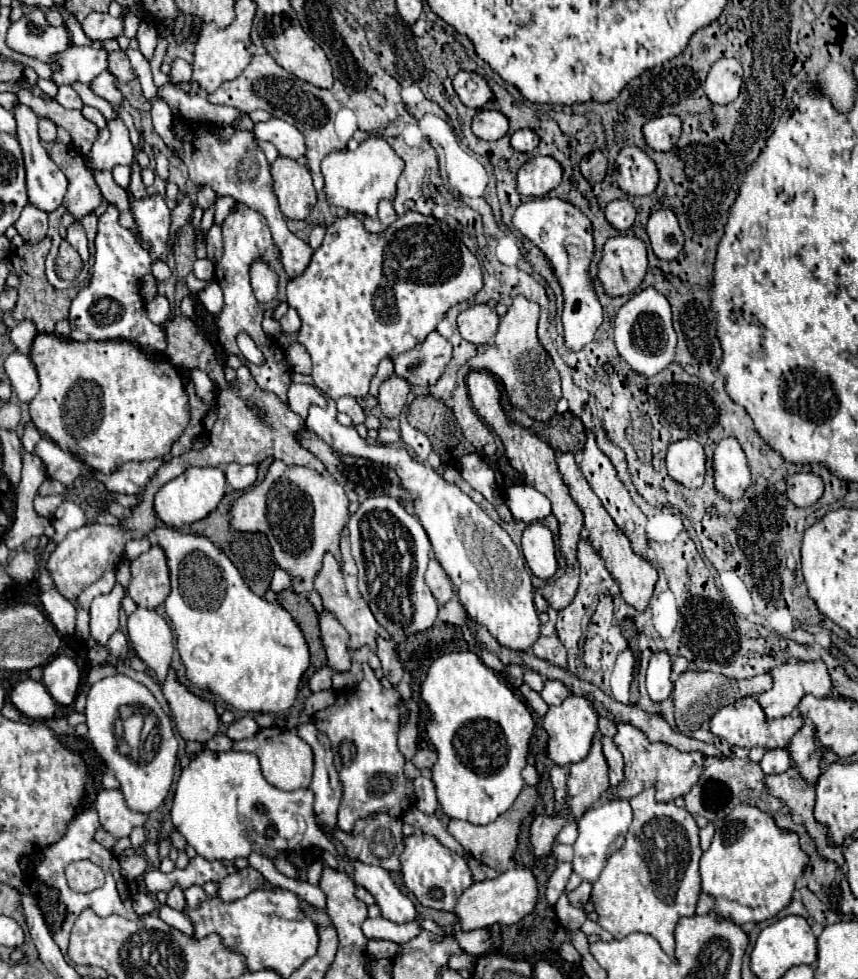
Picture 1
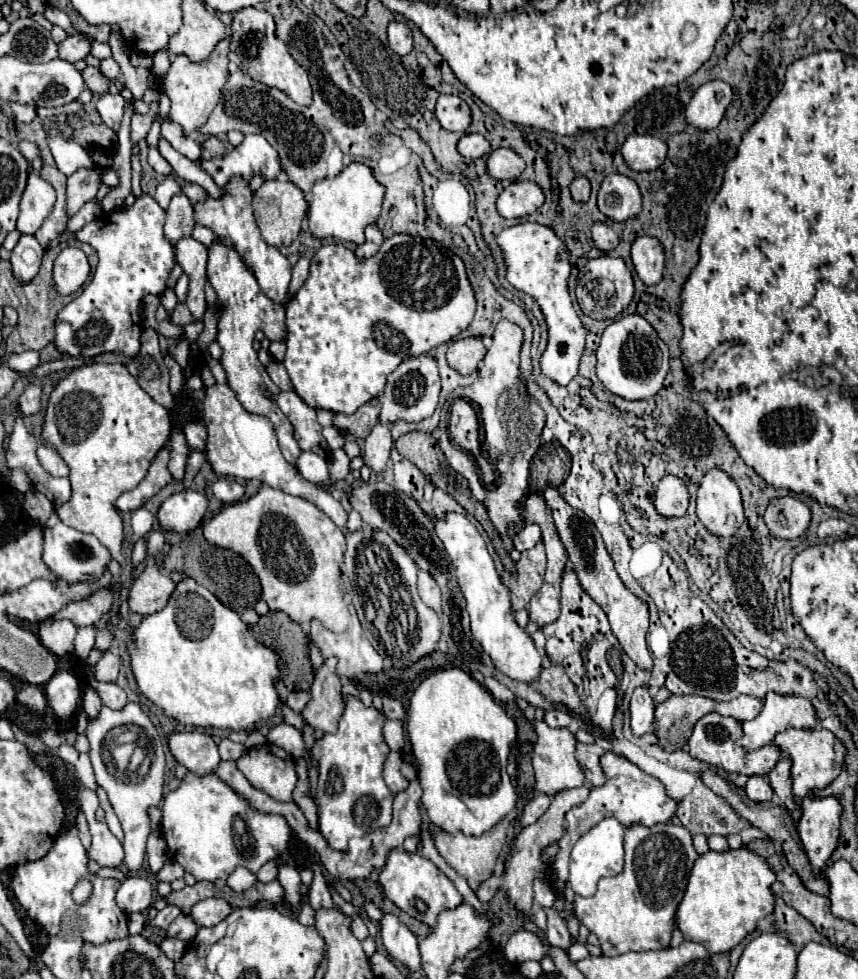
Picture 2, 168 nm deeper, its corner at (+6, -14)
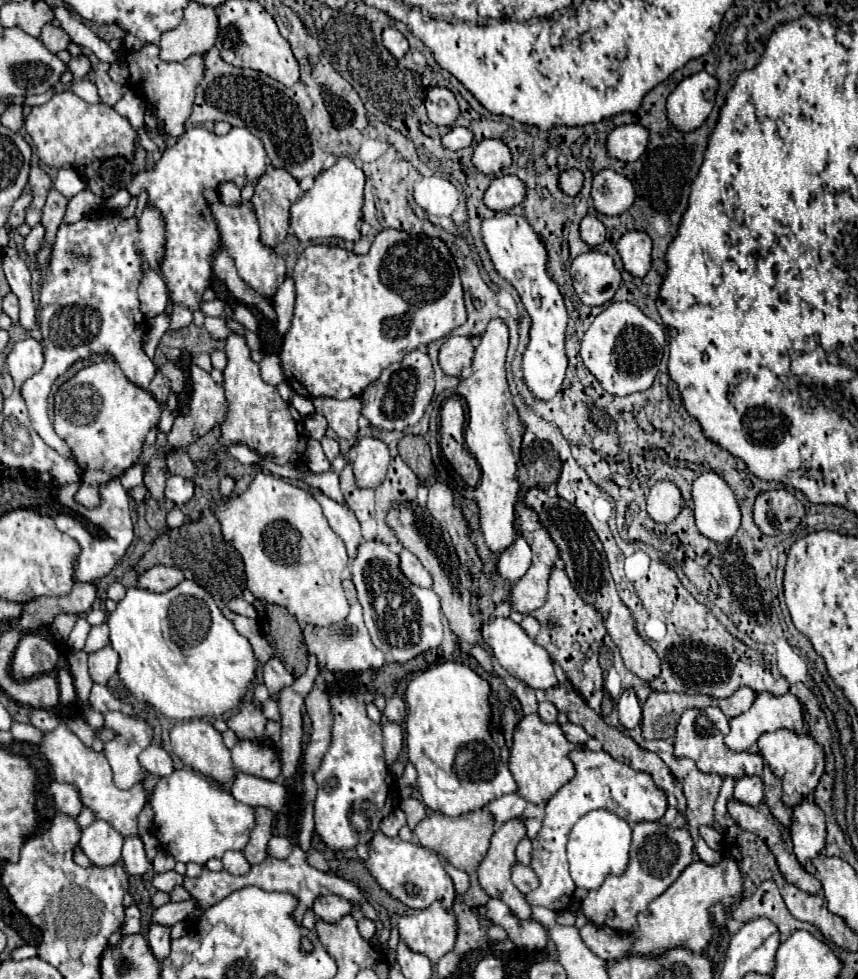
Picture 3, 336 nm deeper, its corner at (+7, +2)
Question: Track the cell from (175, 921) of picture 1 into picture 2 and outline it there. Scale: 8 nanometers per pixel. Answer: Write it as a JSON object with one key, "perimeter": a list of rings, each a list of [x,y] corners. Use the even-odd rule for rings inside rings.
{"perimeter":[[[165,936],[161,940],[161,950],[175,962],[181,960],[181,956],[185,954],[185,948],[187,948],[187,944],[183,940],[173,940],[173,936]]]}

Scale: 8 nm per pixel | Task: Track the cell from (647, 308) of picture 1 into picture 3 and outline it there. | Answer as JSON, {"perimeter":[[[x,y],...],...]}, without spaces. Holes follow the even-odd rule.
{"perimeter":[[[614,302],[592,320],[582,338],[580,356],[584,366],[608,394],[628,396],[652,386],[664,346],[664,330],[652,318],[642,314],[642,310],[630,302]]]}

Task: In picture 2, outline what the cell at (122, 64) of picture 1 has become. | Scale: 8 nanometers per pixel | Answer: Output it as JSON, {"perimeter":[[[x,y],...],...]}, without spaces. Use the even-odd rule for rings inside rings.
{"perimeter":[[[87,66],[83,70],[83,78],[85,78],[85,84],[91,92],[97,92],[97,94],[107,94],[109,92],[109,78],[103,76],[99,68]]]}

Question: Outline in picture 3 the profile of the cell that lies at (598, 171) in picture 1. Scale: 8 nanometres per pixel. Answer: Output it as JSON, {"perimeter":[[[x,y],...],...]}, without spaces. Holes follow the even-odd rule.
{"perimeter":[[[572,168],[572,170],[564,170],[564,172],[560,174],[558,184],[560,184],[560,190],[562,190],[564,194],[576,196],[576,194],[582,190],[582,180],[584,180],[582,172],[576,170],[576,168]]]}

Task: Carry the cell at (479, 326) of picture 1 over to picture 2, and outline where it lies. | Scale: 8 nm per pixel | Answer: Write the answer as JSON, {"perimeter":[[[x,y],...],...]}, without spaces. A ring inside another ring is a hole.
{"perimeter":[[[469,336],[461,340],[451,340],[447,350],[447,362],[461,374],[471,374],[477,370],[479,362],[485,358],[487,348],[483,346],[481,336]]]}

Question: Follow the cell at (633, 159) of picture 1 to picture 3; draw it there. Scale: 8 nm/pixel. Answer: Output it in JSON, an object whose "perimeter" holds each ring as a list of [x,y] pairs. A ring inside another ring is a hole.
{"perimeter":[[[602,170],[592,182],[594,208],[604,216],[618,216],[634,202],[634,188],[628,178],[614,170]]]}

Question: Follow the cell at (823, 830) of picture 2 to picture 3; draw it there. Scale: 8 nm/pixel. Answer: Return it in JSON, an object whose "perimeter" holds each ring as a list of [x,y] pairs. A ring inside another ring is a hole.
{"perimeter":[[[804,800],[794,808],[790,836],[794,844],[794,854],[802,866],[814,860],[824,850],[824,822],[824,812],[812,800]]]}

